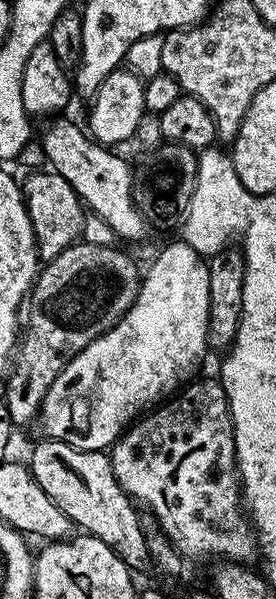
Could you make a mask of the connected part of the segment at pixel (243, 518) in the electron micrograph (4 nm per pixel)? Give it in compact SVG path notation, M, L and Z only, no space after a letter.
M218 379L194 380L164 399L154 410L140 415L111 445L109 455L113 474L133 501L140 505L143 503L152 512L148 513L182 557L213 556L223 560L251 562L257 556L257 533L241 503L231 405Z

